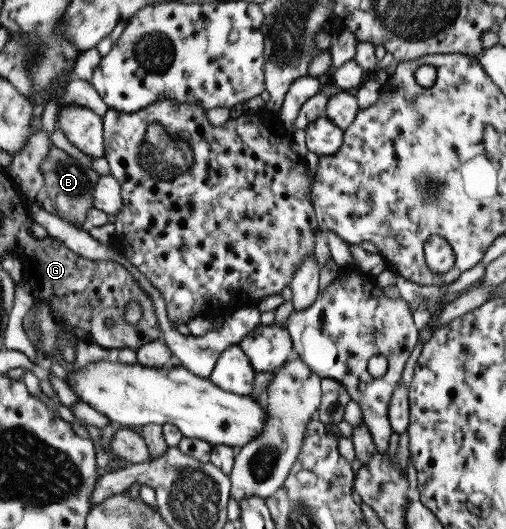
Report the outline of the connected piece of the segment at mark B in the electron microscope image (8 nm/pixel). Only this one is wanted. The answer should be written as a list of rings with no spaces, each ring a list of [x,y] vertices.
[[[49,144],[47,153],[43,159],[40,159],[38,168],[43,178],[42,189],[56,209],[55,215],[67,223],[81,225],[87,210],[92,207],[91,192],[99,175],[95,174],[89,166],[81,165],[76,159],[53,144]]]

